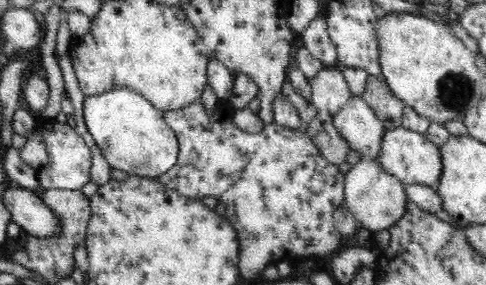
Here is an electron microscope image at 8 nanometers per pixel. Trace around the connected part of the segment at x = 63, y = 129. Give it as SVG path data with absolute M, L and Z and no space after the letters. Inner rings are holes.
M56 119L37 120L43 135L43 141L47 145L49 163L38 170L39 191L57 190L81 190L91 179L92 157L89 146L83 136L77 134L69 124L57 122Z

